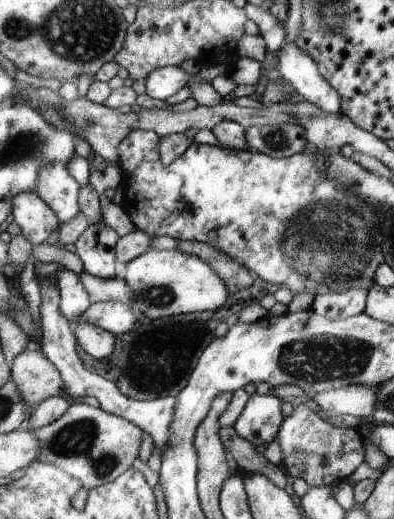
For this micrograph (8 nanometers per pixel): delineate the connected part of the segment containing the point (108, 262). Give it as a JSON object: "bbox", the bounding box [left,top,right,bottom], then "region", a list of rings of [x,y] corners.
{"bbox":[74,221,118,277],"region":[[[103,221],[89,224],[74,242],[84,271],[96,277],[115,277],[114,248],[118,240],[117,232]]]}

